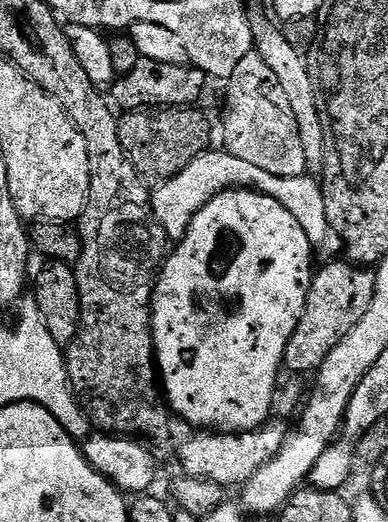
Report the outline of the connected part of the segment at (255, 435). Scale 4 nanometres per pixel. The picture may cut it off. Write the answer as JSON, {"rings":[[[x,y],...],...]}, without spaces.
{"rings":[[[270,420],[259,428],[249,430],[245,434],[226,436],[220,432],[197,432],[177,450],[177,458],[181,461],[180,473],[186,478],[199,480],[215,480],[215,484],[226,488],[240,488],[245,485],[267,460],[271,460],[283,448],[291,433],[290,423],[285,420]]]}

